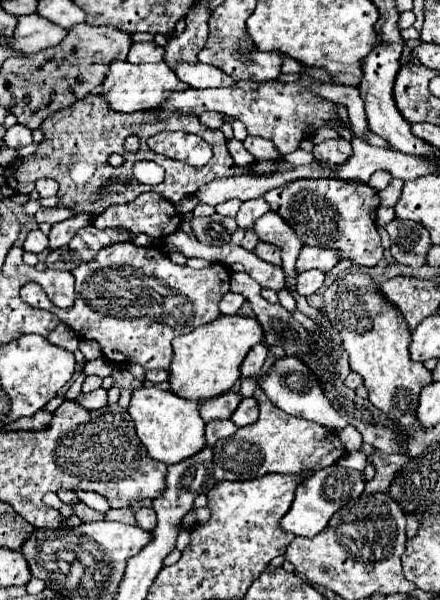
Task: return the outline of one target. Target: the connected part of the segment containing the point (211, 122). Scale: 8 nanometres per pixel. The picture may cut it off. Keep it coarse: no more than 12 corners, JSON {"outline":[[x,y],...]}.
{"outline":[[218,112],[200,114],[200,122],[212,130],[220,130],[224,116]]}

